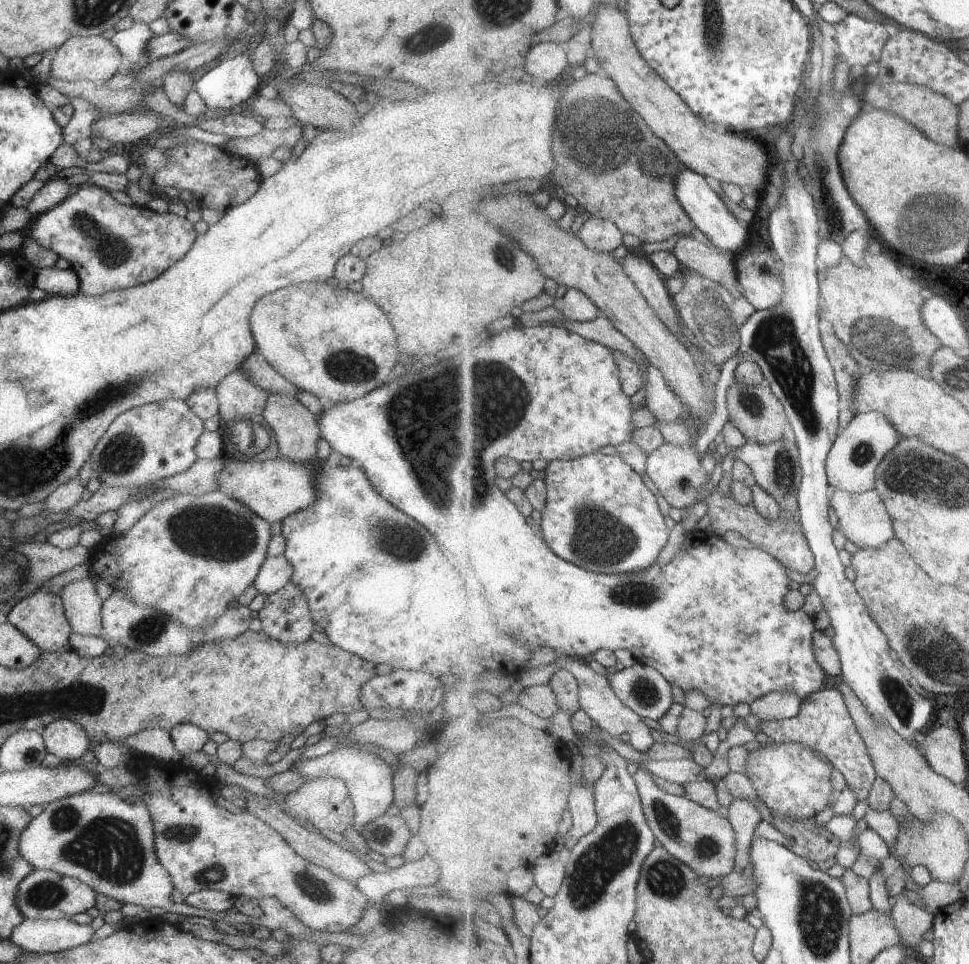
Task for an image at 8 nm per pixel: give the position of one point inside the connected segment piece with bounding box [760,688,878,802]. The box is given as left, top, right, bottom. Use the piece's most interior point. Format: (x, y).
(824, 723)

